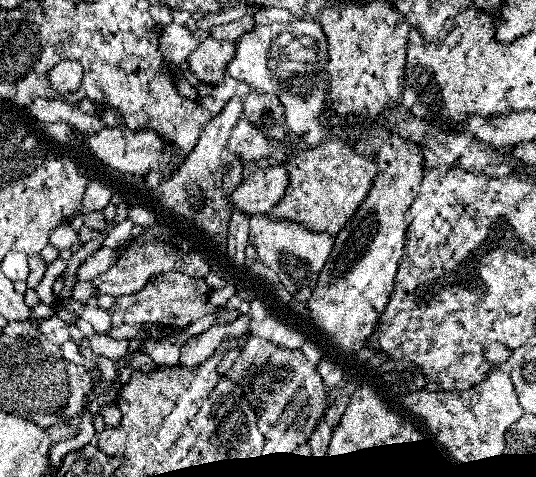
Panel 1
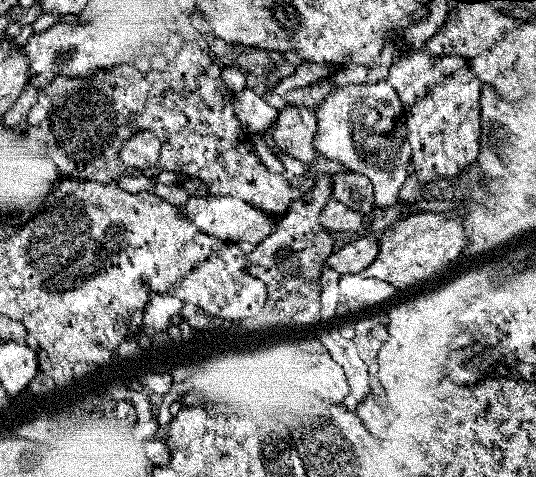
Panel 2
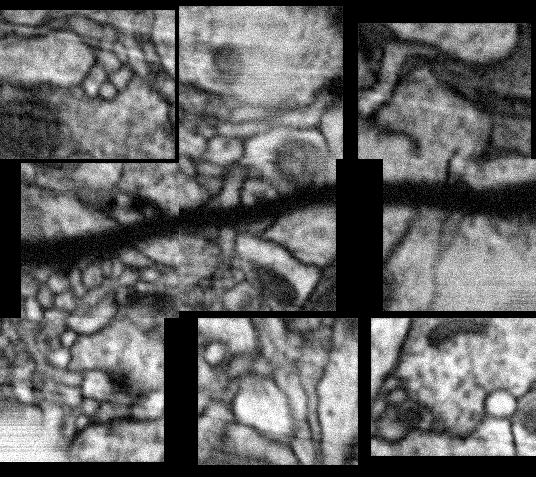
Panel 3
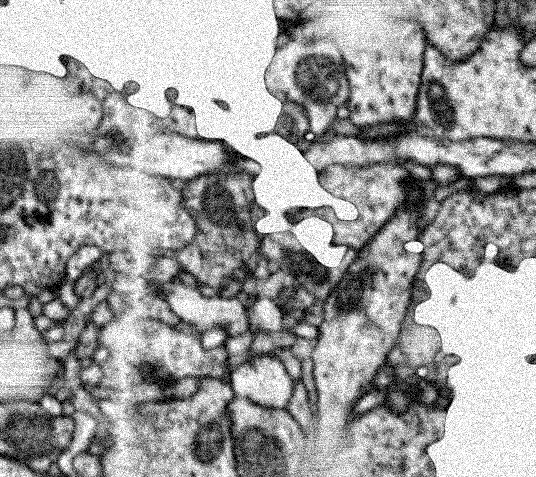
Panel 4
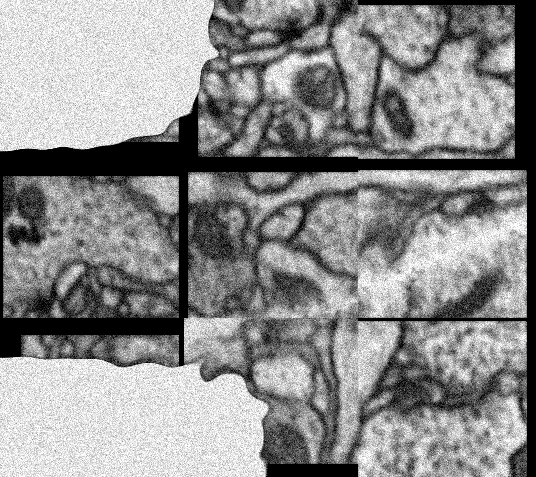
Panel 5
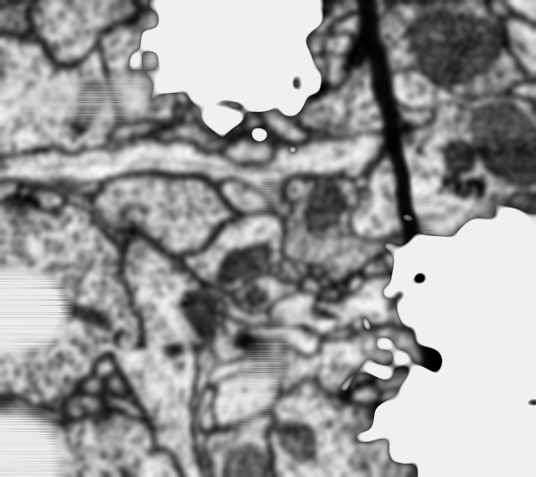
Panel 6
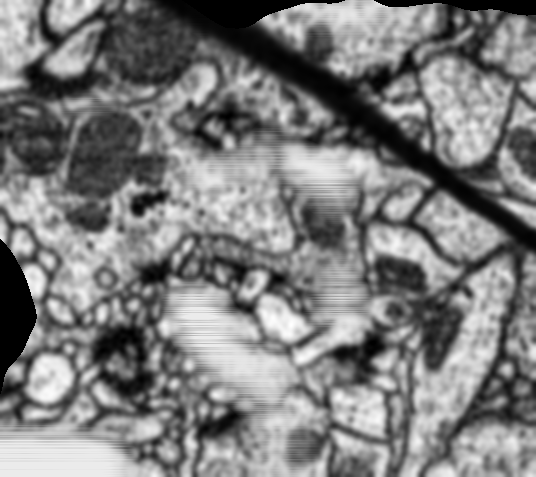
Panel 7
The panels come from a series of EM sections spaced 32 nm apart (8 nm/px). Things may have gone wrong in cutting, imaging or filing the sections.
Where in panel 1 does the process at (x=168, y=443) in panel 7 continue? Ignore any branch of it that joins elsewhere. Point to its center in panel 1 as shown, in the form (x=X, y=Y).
(x=111, y=414)

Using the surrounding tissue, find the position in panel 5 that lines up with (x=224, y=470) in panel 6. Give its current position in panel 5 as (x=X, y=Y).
(x=306, y=451)

